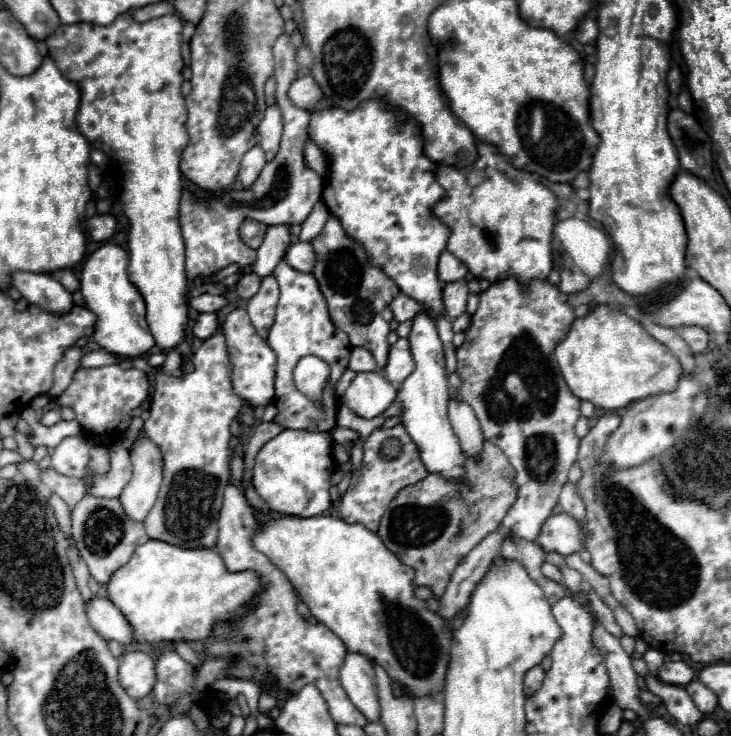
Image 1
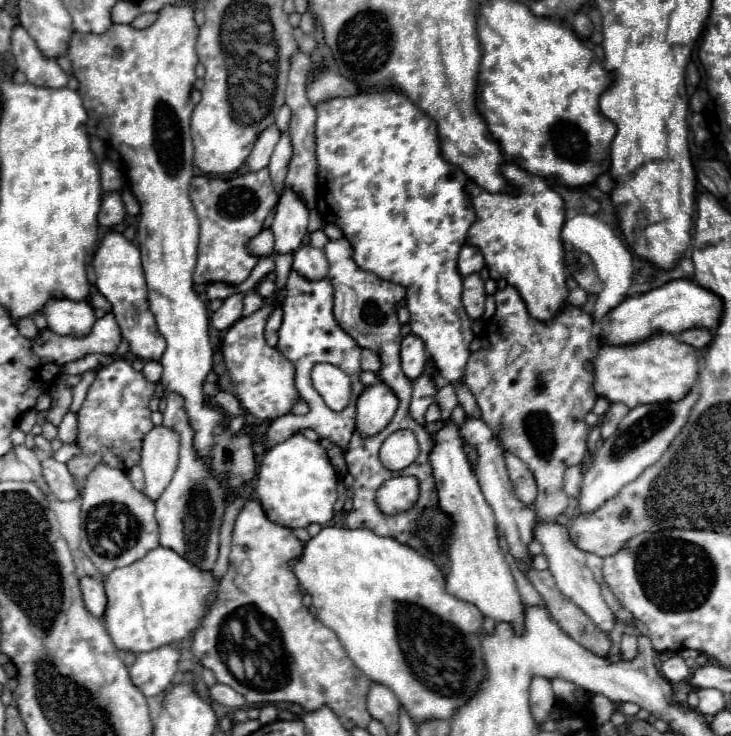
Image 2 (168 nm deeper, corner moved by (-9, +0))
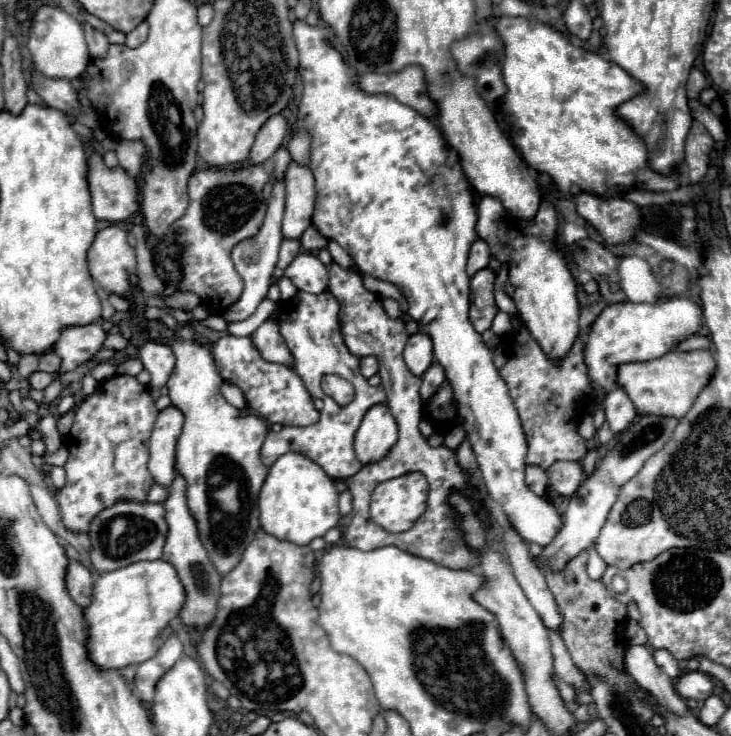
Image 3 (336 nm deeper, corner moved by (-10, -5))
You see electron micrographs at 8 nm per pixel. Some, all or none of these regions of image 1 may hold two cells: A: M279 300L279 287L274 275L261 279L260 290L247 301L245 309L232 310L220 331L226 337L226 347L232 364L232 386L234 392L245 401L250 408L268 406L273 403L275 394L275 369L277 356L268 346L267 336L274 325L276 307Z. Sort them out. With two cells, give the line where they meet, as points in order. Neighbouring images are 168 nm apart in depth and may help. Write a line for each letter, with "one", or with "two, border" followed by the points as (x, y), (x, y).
A: two, border (245, 309), (255, 331), (266, 339)

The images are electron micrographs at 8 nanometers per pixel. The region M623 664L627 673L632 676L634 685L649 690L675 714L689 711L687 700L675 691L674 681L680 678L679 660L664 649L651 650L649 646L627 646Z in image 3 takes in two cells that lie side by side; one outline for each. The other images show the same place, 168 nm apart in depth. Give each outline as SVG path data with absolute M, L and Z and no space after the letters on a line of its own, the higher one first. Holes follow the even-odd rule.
M645 645L627 646L623 664L627 673L632 676L634 685L649 690L657 697L657 701L664 703L675 714L689 711L687 700L675 691L674 680L656 665L653 650Z
M655 649L653 656L656 665L666 673L667 677L675 681L682 676L683 671L680 670L679 660L676 660L670 652L666 652L664 649Z

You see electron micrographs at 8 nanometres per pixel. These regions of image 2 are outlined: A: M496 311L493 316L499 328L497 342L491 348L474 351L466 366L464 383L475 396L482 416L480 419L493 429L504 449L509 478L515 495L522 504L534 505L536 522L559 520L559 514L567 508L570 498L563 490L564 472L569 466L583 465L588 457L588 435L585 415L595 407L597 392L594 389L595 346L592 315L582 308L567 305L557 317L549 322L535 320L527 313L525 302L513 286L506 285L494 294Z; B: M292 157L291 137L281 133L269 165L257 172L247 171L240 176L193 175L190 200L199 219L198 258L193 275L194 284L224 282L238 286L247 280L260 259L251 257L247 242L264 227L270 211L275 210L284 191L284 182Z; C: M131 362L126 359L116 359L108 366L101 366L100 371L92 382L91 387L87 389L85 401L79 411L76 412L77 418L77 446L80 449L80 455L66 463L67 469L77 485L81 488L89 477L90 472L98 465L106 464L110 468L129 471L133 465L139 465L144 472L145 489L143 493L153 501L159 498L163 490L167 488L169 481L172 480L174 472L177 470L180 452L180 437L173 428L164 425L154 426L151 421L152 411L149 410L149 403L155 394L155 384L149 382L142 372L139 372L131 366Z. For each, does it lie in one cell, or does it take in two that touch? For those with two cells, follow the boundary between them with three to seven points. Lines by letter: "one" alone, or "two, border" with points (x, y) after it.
A: two, border (504, 451), (507, 450), (514, 453), (533, 474), (537, 486), (534, 504)
B: two, border (266, 167), (270, 182), (281, 193)
C: two, border (154, 426), (142, 438), (139, 464)

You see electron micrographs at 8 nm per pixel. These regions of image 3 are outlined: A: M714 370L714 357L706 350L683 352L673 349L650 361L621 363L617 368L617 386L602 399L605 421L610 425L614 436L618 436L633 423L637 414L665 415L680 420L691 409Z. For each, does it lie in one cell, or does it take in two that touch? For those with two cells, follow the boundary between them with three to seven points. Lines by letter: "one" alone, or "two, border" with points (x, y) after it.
A: two, border (617, 386), (624, 391), (637, 413)

